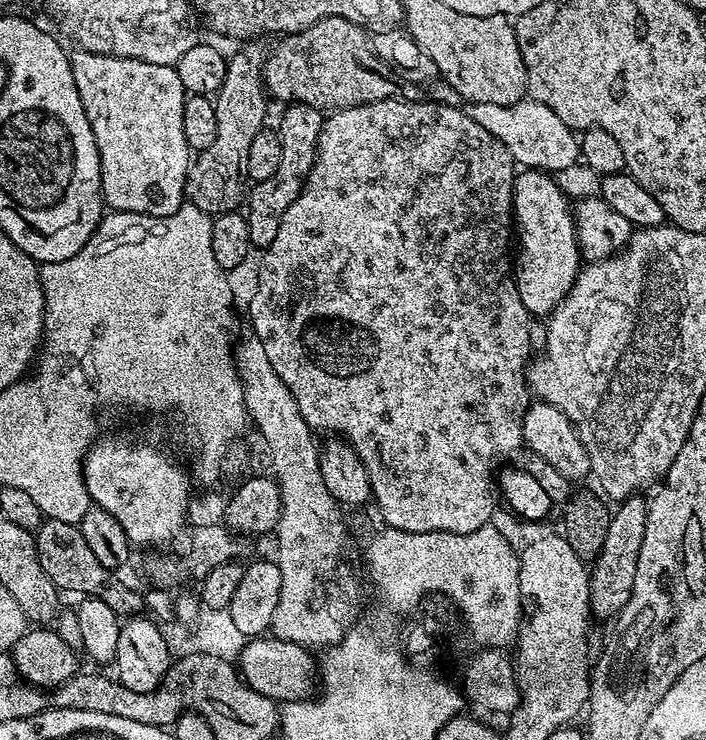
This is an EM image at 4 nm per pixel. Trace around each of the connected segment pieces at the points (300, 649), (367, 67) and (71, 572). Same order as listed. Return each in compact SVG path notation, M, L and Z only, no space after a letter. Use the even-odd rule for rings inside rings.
M271 634L247 641L238 659L238 671L258 694L277 702L309 699L318 688L317 657L305 645L278 640Z
M322 18L318 22L314 22L306 30L301 32L289 32L287 34L281 35L280 40L276 44L276 49L273 52L269 51L264 58L264 90L265 93L273 101L284 100L283 102L292 102L298 104L305 104L306 106L314 106L319 112L325 114L331 114L339 110L339 108L349 108L350 106L362 106L363 104L369 104L370 102L378 102L379 100L390 100L397 95L396 92L396 76L392 73L393 65L387 60L381 60L379 56L376 55L376 51L372 49L372 41L370 39L369 33L365 31L361 25L350 22L346 18Z
M45 519L36 529L36 549L38 562L42 562L42 570L46 570L46 578L54 582L61 593L81 592L84 598L95 598L106 602L110 610L114 610L121 618L132 618L145 611L145 597L128 584L119 580L117 573L111 568L102 566L98 558L94 558L94 550L90 550L86 538L82 538L82 530L74 524Z

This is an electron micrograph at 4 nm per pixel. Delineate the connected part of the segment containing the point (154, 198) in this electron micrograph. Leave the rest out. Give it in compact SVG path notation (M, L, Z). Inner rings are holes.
M83 50L71 53L74 86L82 98L86 118L94 130L94 142L100 155L100 192L113 212L137 212L144 215L174 214L185 203L184 183L190 167L190 149L182 134L182 110L186 93L182 78L173 66L154 66L134 58L118 58Z

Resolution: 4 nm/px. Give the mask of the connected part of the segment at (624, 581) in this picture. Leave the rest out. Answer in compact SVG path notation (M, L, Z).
M643 495L627 496L619 501L612 512L610 530L606 530L606 542L590 568L590 606L593 617L615 617L630 602L634 590L634 574L638 571L638 550L642 550L642 537L646 534L648 500Z

